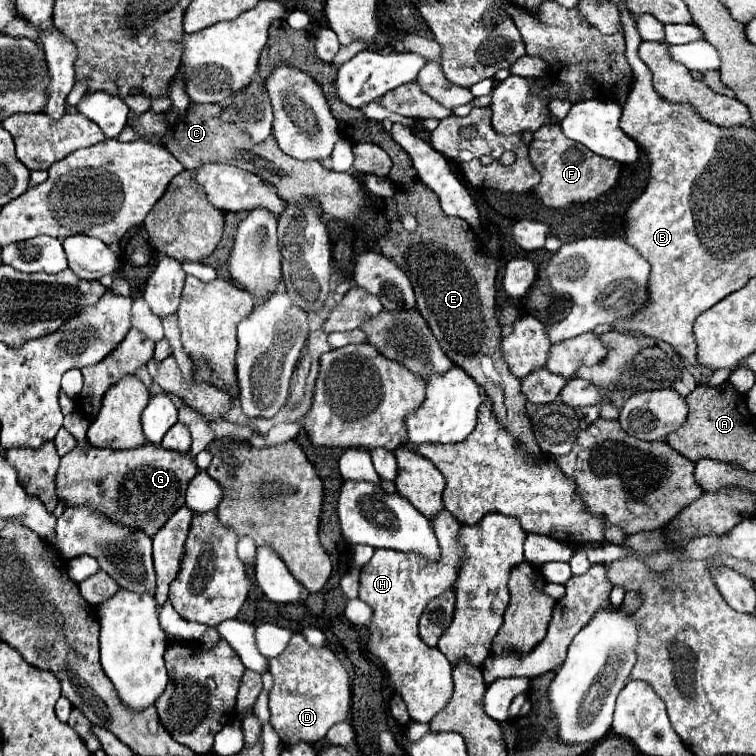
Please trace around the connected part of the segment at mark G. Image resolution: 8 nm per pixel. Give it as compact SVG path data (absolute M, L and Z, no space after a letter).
M78 412L64 418L64 428L70 434L74 432L76 438L76 448L62 456L56 476L58 498L66 504L90 504L112 520L136 526L148 536L154 536L156 530L162 528L180 506L184 506L186 488L198 474L198 466L194 464L194 456L190 452L176 452L150 442L142 444L142 448L128 448L124 452L116 452L112 448L84 450L88 420L84 420Z

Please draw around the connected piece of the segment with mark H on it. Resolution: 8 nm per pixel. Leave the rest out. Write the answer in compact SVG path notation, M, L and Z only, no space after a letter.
M446 510L432 520L440 544L440 560L428 562L412 552L376 550L372 560L360 572L360 600L372 608L368 626L368 650L384 664L388 684L406 702L414 722L430 722L452 698L452 666L437 647L429 647L418 636L418 620L426 604L454 586L464 548L460 544L462 524Z

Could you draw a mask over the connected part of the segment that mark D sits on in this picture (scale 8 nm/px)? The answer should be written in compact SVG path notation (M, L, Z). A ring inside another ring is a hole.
M296 632L286 650L270 660L268 670L274 676L270 690L270 724L280 736L282 746L294 746L298 742L314 744L322 740L334 724L346 720L350 710L350 678L330 648L316 648Z

